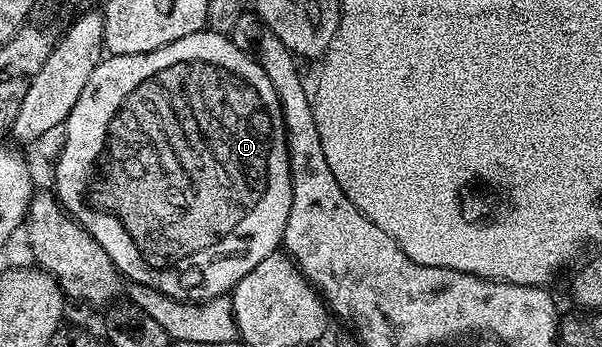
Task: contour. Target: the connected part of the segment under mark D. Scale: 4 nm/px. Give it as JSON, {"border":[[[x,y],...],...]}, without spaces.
{"border":[[[204,29],[189,33],[189,37],[181,37],[169,45],[161,45],[161,49],[153,49],[149,53],[108,54],[97,65],[97,69],[93,69],[93,77],[89,77],[85,89],[81,89],[81,97],[77,97],[77,105],[73,105],[69,113],[64,133],[64,147],[53,163],[53,194],[64,212],[86,229],[97,245],[105,249],[105,253],[109,253],[120,276],[126,277],[131,283],[152,287],[182,303],[208,303],[210,299],[226,296],[238,285],[241,277],[249,273],[249,269],[257,269],[265,257],[280,250],[285,221],[289,221],[289,205],[293,201],[287,134],[281,117],[281,105],[277,89],[273,89],[269,77],[265,77],[263,66],[245,54],[226,34]]]}

